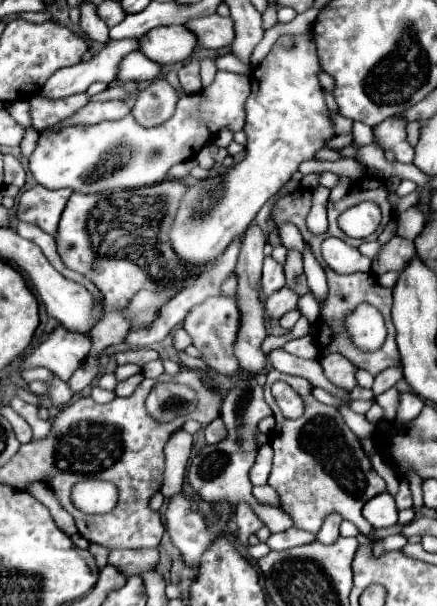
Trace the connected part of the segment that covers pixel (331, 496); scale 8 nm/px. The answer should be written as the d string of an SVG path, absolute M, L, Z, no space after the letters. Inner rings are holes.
M275 369L267 371L265 401L271 405L277 421L271 433L271 447L275 451L275 457L269 485L279 493L281 509L293 517L295 527L317 533L327 515L339 513L343 519L357 525L363 535L373 537L373 527L361 515L361 509L369 499L387 491L387 485L371 467L369 457L365 455L357 435L345 425L343 415L335 407L319 403L311 395L311 385L303 377L283 375ZM279 379L287 381L293 389L299 387L297 391L305 399L305 415L301 419L285 419L273 401L271 385Z

